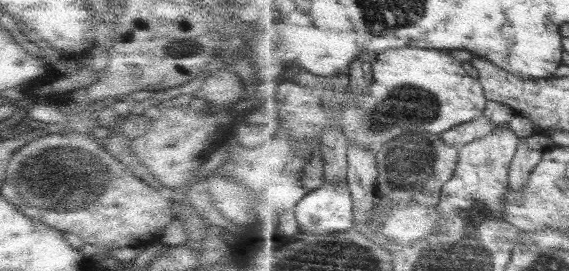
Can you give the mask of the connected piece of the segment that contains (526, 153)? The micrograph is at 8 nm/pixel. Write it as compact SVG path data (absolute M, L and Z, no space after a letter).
M521 138L521 146L518 149L518 154L514 159L511 170L510 186L512 193L522 192L524 186L528 185L528 181L530 181L535 168L541 164L545 155L545 152L542 150L530 148L526 138Z

